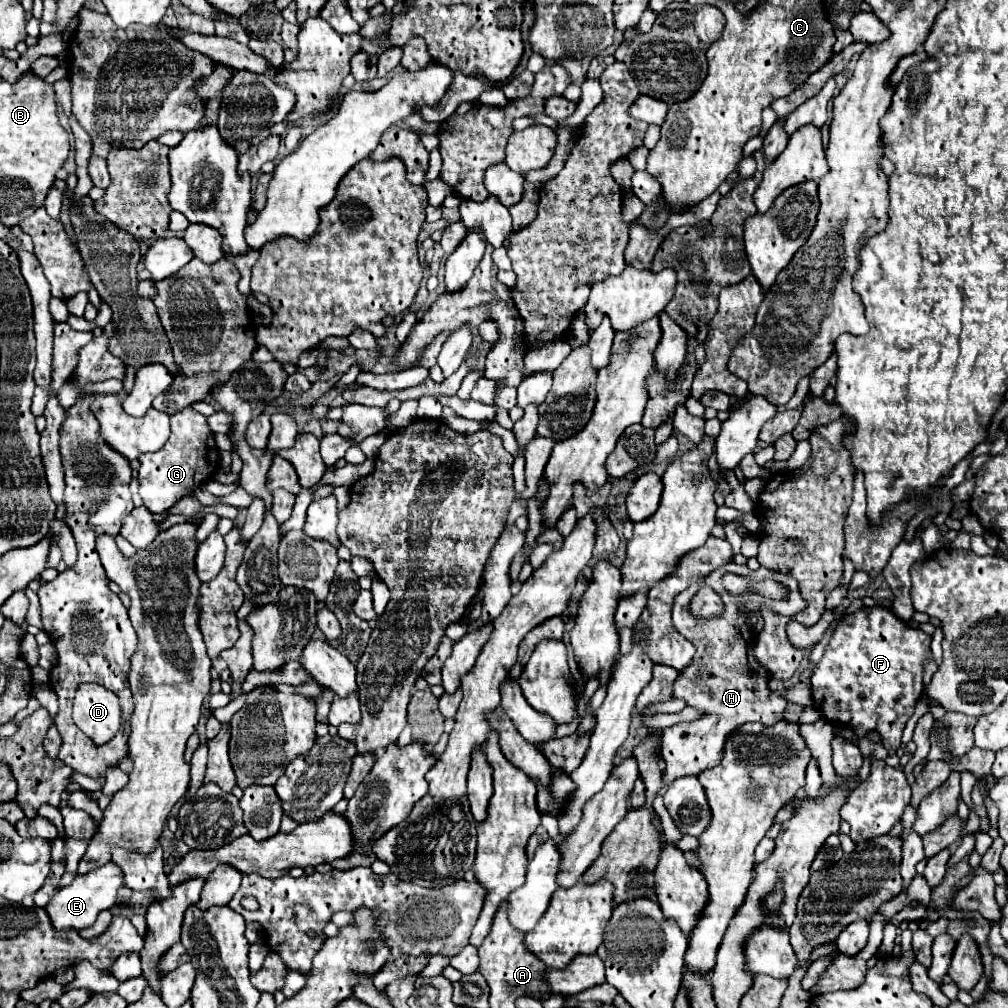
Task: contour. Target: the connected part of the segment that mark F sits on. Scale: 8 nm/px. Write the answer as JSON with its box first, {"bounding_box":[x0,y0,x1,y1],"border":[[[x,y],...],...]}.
{"bounding_box":[811,606,931,750],"border":[[[883,606],[859,608],[855,614],[845,616],[831,634],[831,640],[825,648],[821,662],[817,664],[811,676],[813,690],[813,708],[831,724],[841,724],[855,732],[855,738],[849,740],[857,744],[859,738],[865,738],[869,732],[877,732],[881,744],[887,750],[897,750],[901,746],[901,732],[905,722],[911,718],[917,700],[925,692],[923,686],[923,662],[931,658],[931,636],[919,628],[911,628],[907,622],[899,620],[893,612]]]}

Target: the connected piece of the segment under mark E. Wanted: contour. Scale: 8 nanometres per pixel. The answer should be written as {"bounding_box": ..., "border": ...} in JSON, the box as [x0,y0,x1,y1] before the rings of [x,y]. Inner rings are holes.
{"bounding_box":[45,862,123,932],"border":[[[109,862],[105,866],[101,866],[99,870],[93,870],[85,876],[75,876],[75,880],[65,886],[59,888],[57,894],[51,898],[51,902],[45,906],[47,916],[51,916],[51,924],[63,932],[63,930],[83,930],[93,926],[95,918],[99,912],[109,910],[115,904],[115,896],[119,886],[123,884],[123,872],[115,862]]]}

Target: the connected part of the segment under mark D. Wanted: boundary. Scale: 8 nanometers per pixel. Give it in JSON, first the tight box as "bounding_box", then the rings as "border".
{"bounding_box":[73,684,121,744],"border":[[[81,684],[75,694],[73,716],[93,744],[105,744],[121,726],[119,698],[99,684]]]}

